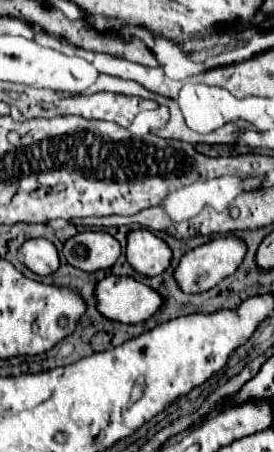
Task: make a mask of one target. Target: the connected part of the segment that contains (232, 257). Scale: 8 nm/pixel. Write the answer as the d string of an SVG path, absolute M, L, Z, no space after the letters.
M235 236L213 238L211 242L189 250L189 252L181 258L181 262L179 262L177 270L175 270L175 280L181 284L181 290L185 290L185 292L189 292L189 294L205 292L205 290L217 286L223 278L231 276L231 274L239 268L239 264L243 262L245 252L247 252L245 242L239 240L239 238L235 238Z

